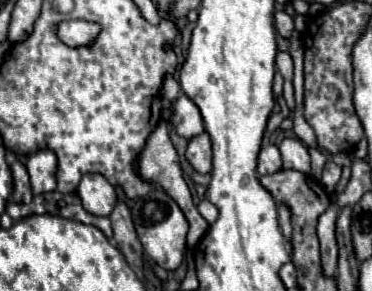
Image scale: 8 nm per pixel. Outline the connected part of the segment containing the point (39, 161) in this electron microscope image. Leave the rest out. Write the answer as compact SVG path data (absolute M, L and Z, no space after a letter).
M49 149L37 151L37 153L27 157L25 165L27 165L29 177L31 177L33 195L55 191L55 185L57 185L57 181L55 181L57 157L53 155L53 151L49 151Z

